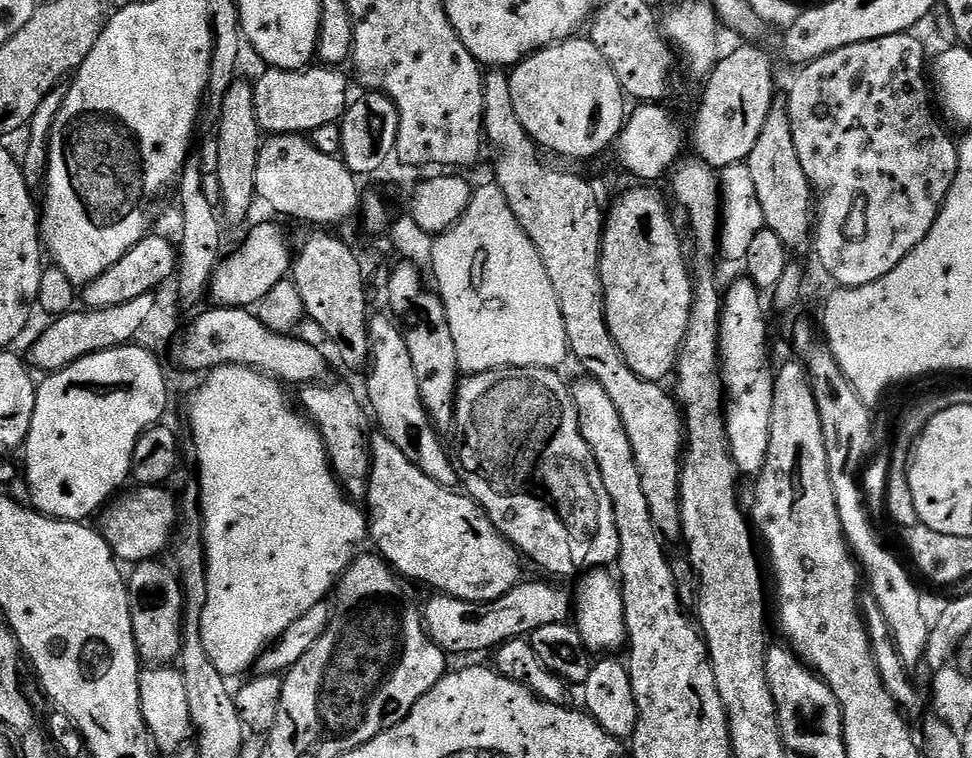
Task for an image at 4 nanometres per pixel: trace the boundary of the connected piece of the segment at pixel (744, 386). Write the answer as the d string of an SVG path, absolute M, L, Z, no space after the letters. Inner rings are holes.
M747 278L733 282L722 296L720 306L720 379L726 397L722 411L724 429L728 439L728 453L741 477L755 478L766 466L766 454L770 454L770 422L774 414L774 364L768 357L768 320L764 317L764 304L760 301L761 289Z

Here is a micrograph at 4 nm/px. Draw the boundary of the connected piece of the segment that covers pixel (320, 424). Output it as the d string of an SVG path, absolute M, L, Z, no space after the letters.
M317 382L305 387L300 396L299 407L323 436L328 449L328 462L336 481L353 501L360 502L367 497L368 481L372 474L372 457L370 455L370 436L364 433L364 427L370 424L370 416L365 405L348 388L340 384Z

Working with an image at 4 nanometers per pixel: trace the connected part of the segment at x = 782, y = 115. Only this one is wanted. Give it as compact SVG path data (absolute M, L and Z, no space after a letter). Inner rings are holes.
M787 99L773 100L770 114L766 114L766 122L762 126L762 134L758 134L758 142L754 142L754 150L750 150L746 163L754 181L754 191L758 193L758 203L762 206L765 228L774 230L774 234L778 234L790 250L802 247L807 240L809 243L814 232L814 193L812 183L806 178L806 170L802 170L802 162L798 162L798 150L794 150Z

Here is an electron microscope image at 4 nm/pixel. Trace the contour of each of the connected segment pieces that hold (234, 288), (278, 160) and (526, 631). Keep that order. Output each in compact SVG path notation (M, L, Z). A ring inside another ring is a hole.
M256 224L248 232L244 245L237 252L223 257L210 285L210 300L221 308L251 309L278 286L278 282L289 279L294 259L293 245L288 245L284 232L276 224Z
M300 134L269 135L260 145L256 194L280 216L305 220L308 226L344 224L362 208L362 191L357 177L344 165L343 159L322 154L311 139Z
M532 580L529 584L521 582L502 598L483 602L432 594L428 605L425 603L422 608L424 629L428 631L428 637L446 654L488 651L491 653L506 642L531 637L532 632L542 626L565 623L574 608L569 593L567 596L556 585L559 583L544 580Z

